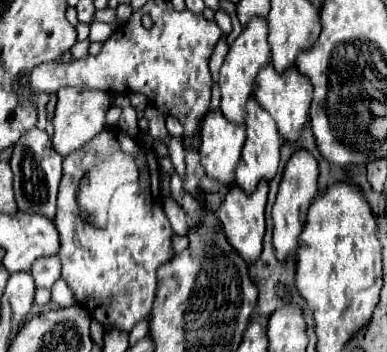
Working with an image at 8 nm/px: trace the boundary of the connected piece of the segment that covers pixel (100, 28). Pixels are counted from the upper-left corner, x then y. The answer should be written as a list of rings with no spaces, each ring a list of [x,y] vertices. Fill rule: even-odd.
[[[93,22],[90,24],[89,40],[91,42],[106,41],[116,30],[114,23]]]

